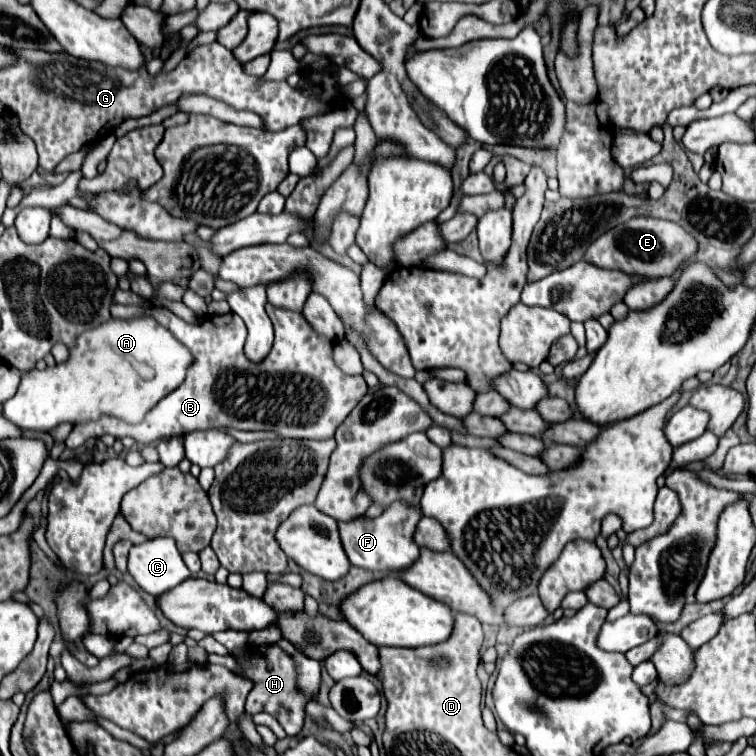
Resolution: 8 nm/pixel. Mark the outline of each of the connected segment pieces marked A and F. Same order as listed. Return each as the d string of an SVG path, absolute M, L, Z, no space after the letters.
M134 317L134 319L110 319L96 329L88 329L76 337L74 347L70 349L70 357L64 363L56 363L54 367L46 367L42 371L30 369L22 373L22 381L18 393L8 399L2 409L4 417L22 429L34 431L52 431L60 423L88 423L98 417L116 417L126 423L140 423L144 415L168 393L172 393L184 379L188 367L194 363L192 353L154 317Z
M394 501L394 505L390 505L380 517L374 519L356 517L346 523L338 521L340 539L350 563L362 569L384 571L384 573L412 565L418 559L418 551L420 551L418 545L412 541L420 517L422 517L420 505L410 505L408 501Z

